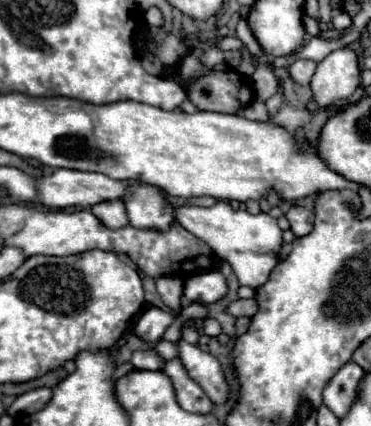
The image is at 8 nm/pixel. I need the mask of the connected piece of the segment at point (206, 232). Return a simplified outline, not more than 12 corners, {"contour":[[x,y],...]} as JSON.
{"contour":[[229,201],[177,207],[175,219],[257,289],[279,263],[269,213]]}

